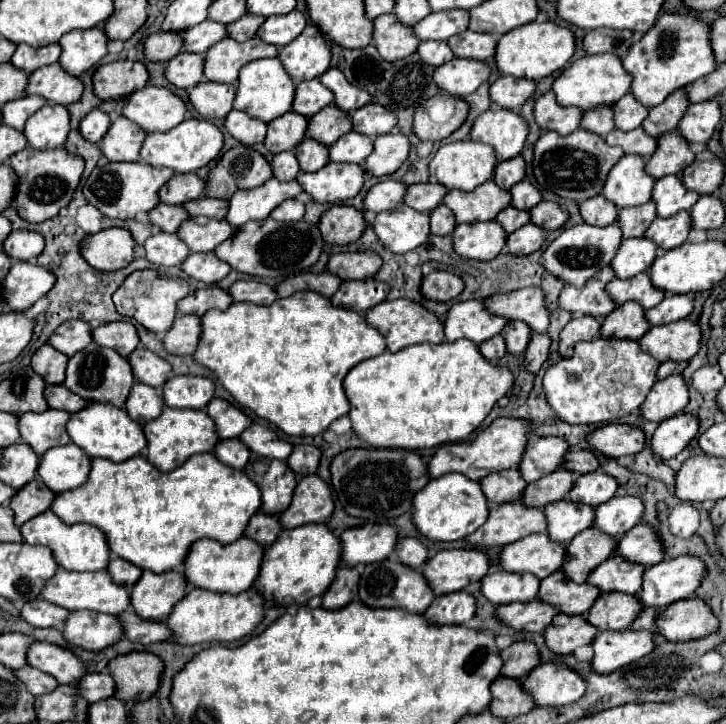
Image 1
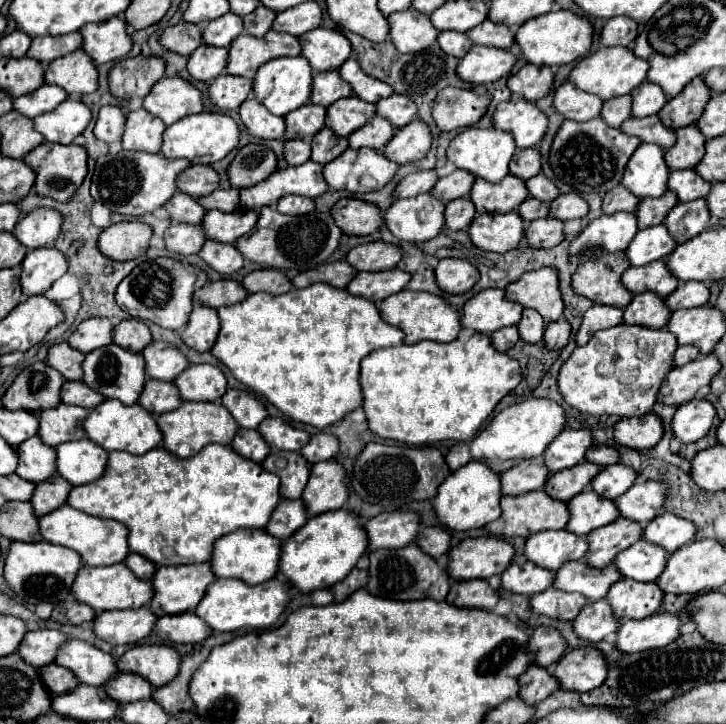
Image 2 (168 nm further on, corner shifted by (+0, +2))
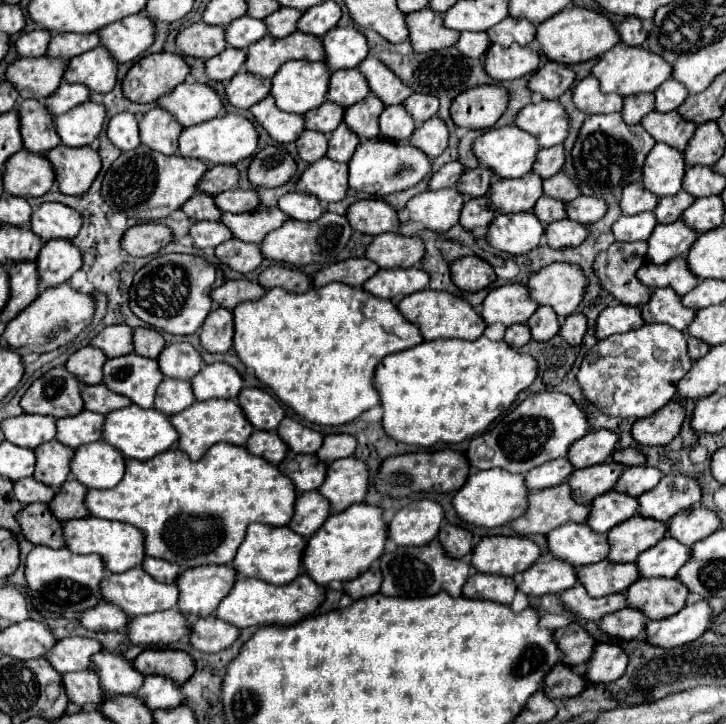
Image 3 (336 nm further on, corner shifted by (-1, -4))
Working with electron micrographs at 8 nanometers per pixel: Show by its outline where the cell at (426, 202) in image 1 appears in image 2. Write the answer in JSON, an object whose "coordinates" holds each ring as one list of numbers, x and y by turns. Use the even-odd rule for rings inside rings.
{"coordinates":[[455,170,453,174,439,178,439,182,435,184,435,190,431,190,431,194,435,194,437,198,443,198,443,202,451,202,455,198,469,196,473,182,475,182,473,174,469,174,467,170]]}

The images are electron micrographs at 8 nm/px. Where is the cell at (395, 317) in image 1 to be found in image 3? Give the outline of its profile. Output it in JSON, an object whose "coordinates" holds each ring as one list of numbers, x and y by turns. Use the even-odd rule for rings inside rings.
{"coordinates":[[420,290,416,294,408,294,402,298,396,308,402,312,402,316,416,324,420,328,420,334,424,340,432,338,460,338,460,340,476,340,482,336,486,324,482,322,480,314,460,296,452,296,448,292,436,292,436,290]]}

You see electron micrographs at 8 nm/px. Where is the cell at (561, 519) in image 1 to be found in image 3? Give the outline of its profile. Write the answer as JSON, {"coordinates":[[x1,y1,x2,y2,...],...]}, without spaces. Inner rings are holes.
{"coordinates":[[606,492,602,496,596,496,590,504,590,514,588,514,588,526,594,532,608,532,620,522,626,522,636,514,636,498,622,494,622,492]]}

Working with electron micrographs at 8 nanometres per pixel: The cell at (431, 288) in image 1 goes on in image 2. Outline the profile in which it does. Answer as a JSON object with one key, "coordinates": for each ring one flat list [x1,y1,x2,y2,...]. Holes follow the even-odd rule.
{"coordinates":[[445,258,435,268,435,278,441,290,451,292,451,294,465,294,479,280,479,270,467,260]]}

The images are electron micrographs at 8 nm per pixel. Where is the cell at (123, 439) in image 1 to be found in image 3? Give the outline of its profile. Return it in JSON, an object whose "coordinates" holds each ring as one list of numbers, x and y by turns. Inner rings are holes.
{"coordinates":[[130,404,126,408,120,408,120,410,106,414,106,420,104,420,104,426,102,426,102,440,108,442,110,446,114,446,118,452,122,452,124,458,134,458,134,460,146,462,152,456,156,456,164,450,170,450,176,444,178,434,172,428,166,414,162,414,154,408,144,410,136,404]]}

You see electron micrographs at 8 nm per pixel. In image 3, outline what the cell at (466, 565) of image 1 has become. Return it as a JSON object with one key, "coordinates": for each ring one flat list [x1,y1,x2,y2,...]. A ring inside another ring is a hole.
{"coordinates":[[490,536,482,538,470,556,470,564,480,574,514,576,524,572,540,556,534,542,520,536]]}

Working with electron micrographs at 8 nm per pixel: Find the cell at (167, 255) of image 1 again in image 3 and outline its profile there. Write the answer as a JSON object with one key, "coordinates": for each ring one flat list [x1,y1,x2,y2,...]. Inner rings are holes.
{"coordinates":[[196,222,192,224,188,236,192,238,192,246,198,250,216,248,218,244,232,238,230,230,222,222]]}

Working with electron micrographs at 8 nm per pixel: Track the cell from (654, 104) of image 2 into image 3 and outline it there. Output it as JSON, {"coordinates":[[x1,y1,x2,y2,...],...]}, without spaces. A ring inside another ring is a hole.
{"coordinates":[[670,78,664,84,660,84,660,88,656,88,654,96,656,96,656,100,654,100,656,112,672,112,686,100,688,92,682,84,678,84,676,80]]}

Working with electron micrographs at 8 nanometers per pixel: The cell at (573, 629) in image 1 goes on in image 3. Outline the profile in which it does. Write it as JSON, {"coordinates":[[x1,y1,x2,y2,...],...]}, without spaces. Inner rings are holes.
{"coordinates":[[624,608,620,612,612,612,610,616,604,616,598,628,602,634,614,640,632,640,644,632,644,622,646,622,646,616,642,612]]}

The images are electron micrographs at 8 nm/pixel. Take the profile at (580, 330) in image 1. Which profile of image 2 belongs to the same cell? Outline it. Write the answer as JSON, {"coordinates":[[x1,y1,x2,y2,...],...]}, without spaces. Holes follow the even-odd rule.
{"coordinates":[[595,304,595,306,593,306,591,310,587,310,585,316,583,316,583,324,581,324,579,332,577,332,577,346,587,344,597,330,613,328,613,326,619,326,621,322,623,322,623,310,621,310,621,308]]}

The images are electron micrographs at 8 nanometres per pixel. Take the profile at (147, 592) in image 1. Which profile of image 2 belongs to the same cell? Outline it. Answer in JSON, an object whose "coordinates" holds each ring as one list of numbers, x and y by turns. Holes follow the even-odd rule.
{"coordinates":[[211,562,189,566,159,566,153,578,155,596,149,604,153,614,193,612,207,588,215,582]]}

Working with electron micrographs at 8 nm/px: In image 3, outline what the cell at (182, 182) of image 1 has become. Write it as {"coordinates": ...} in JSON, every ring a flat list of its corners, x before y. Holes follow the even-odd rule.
{"coordinates":[[212,166,204,172,204,176,200,178,200,184,198,184,198,192,204,192,204,194,210,194,210,196,216,196,224,190,220,188,226,188,226,190,232,190,236,188,238,184,238,170,234,166]]}

